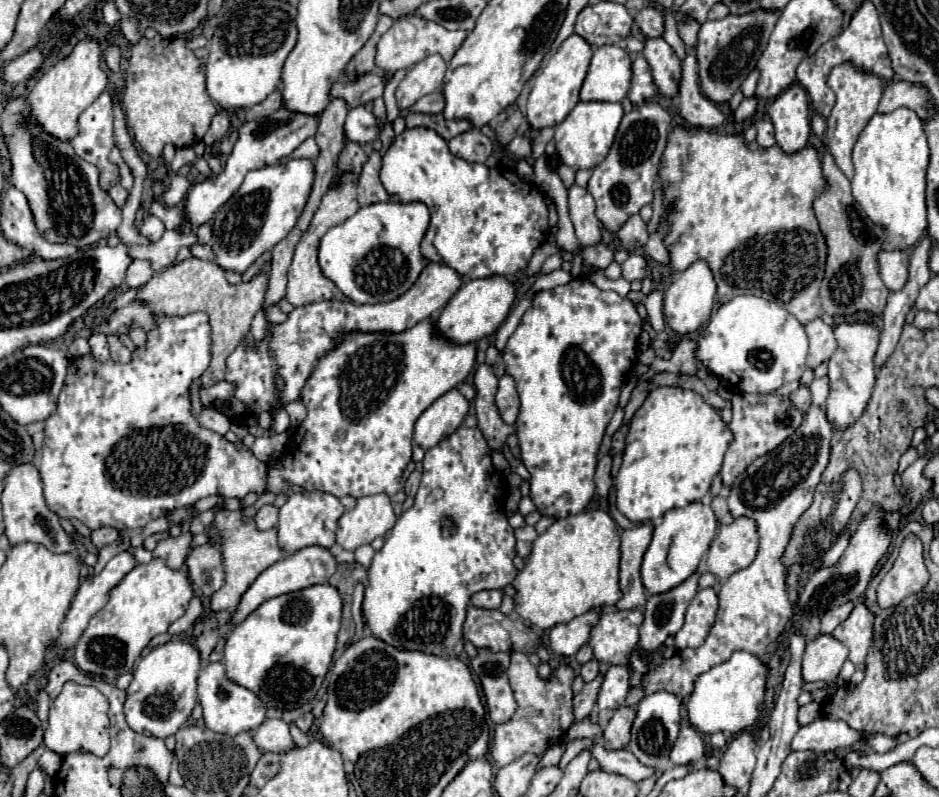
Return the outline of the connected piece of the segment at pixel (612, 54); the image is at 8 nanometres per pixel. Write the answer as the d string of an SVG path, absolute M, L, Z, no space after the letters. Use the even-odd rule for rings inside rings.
M600 46L594 50L588 74L584 78L580 100L620 102L628 94L632 60L618 46Z

